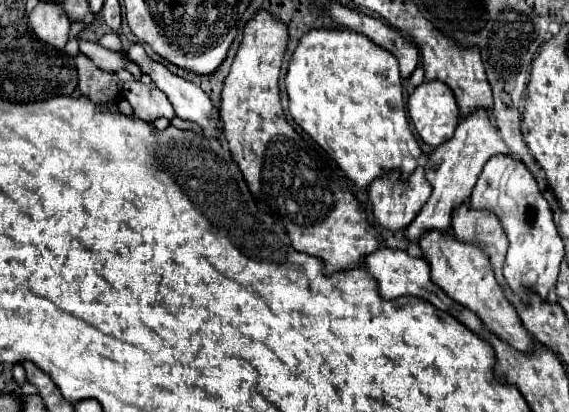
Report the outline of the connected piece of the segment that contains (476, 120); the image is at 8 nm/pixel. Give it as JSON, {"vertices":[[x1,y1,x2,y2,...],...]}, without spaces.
{"vertices":[[478,110,478,112,462,118,454,136,446,144,440,144,426,160,424,170,426,170,428,182,432,184,432,194,430,194,428,202,424,204,424,208,420,210,420,214,416,216,416,220,412,220,412,224,406,228,404,234,406,234,408,242,418,244,420,234,426,230,448,232,452,210,456,206,460,206,460,202,468,200,484,164,488,162,488,158,492,158,496,154,512,156,510,148,504,144,504,140,500,140,500,132,498,132,496,124,492,122,490,114,484,110]]}

